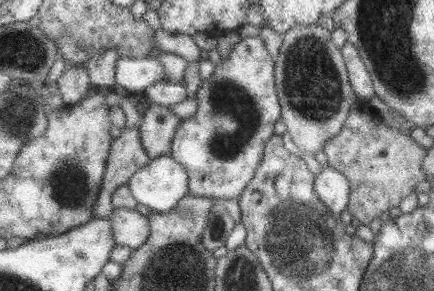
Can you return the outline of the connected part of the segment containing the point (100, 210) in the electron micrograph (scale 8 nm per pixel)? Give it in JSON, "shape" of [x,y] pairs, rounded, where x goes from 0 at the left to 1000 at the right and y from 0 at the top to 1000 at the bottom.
{"shape":[[[320,426],[288,433],[276,471],[263,485],[235,667],[219,722],[221,749],[247,753],[265,732],[263,663],[276,643],[293,639],[302,612],[350,553],[329,498]]]}

